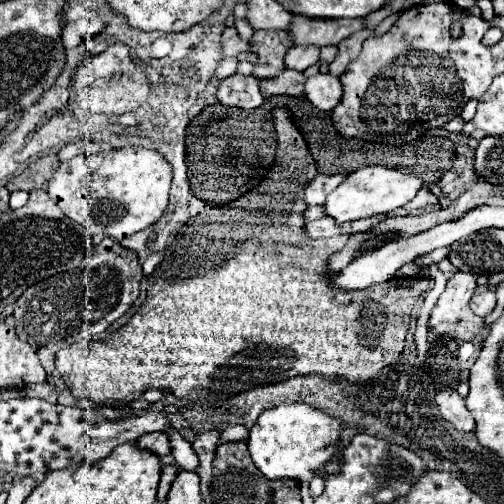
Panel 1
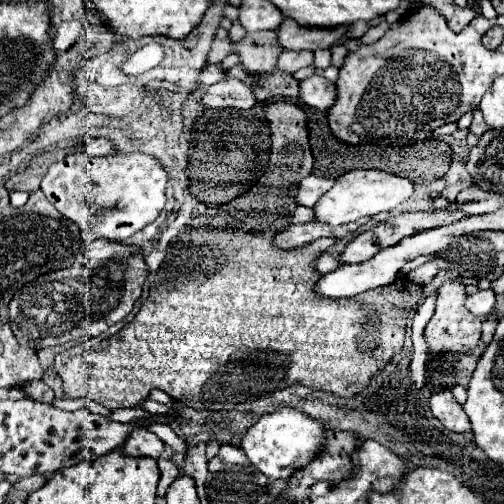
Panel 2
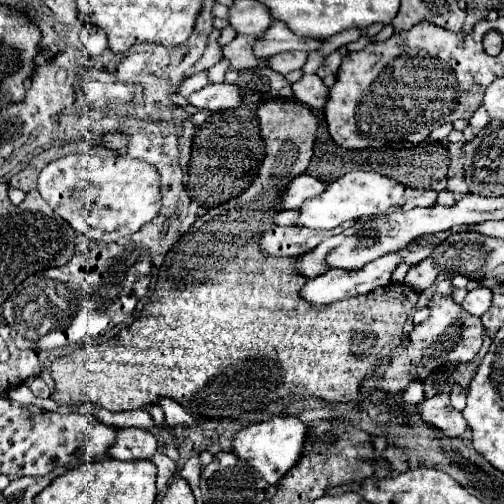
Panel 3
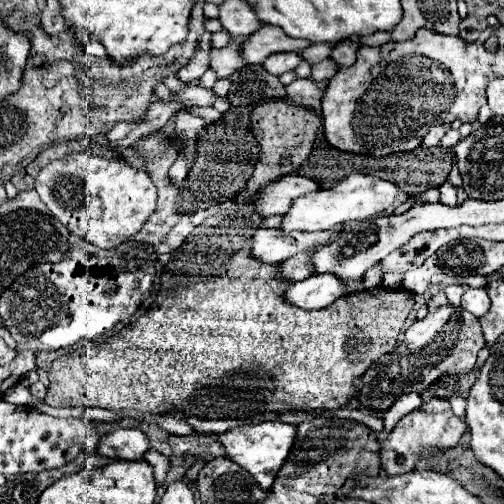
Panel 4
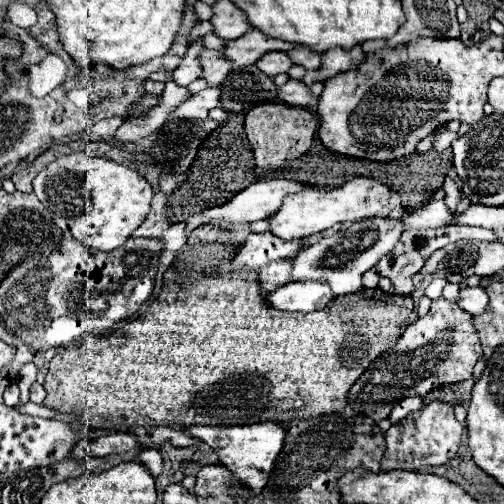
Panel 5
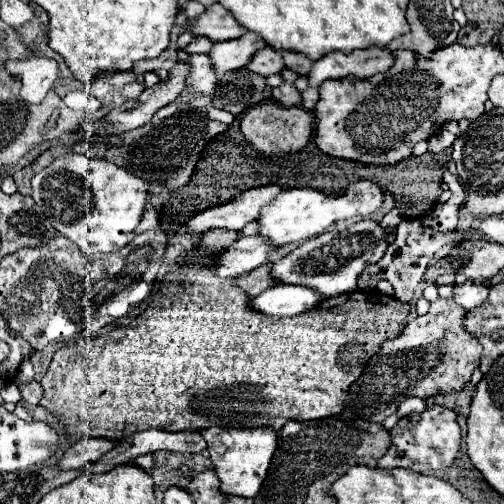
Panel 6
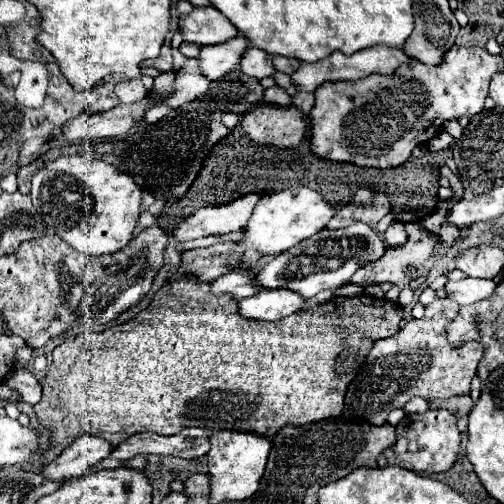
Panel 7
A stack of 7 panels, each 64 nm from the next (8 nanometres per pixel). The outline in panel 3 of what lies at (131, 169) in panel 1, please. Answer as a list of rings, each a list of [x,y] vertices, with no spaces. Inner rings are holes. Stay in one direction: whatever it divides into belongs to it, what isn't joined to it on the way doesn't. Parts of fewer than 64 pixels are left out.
[[[64,156],[50,162],[40,172],[38,192],[50,204],[50,208],[76,232],[106,246],[118,242],[118,238],[138,232],[144,224],[158,216],[162,206],[160,176],[156,168],[130,156]]]

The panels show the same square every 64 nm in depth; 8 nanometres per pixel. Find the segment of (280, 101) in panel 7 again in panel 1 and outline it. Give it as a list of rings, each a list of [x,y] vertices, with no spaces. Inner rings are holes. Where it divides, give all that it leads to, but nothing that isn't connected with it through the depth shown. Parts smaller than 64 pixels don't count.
[[[316,74],[316,76],[310,76],[304,84],[304,94],[306,98],[318,108],[318,110],[324,110],[324,112],[330,112],[338,102],[340,102],[340,96],[342,96],[342,84],[336,76],[332,74]]]

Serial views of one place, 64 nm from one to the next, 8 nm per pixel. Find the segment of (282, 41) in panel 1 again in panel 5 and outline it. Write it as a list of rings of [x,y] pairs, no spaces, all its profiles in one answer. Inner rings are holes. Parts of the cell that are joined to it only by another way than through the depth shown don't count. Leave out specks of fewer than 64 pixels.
[[[214,50],[200,52],[198,60],[200,60],[200,66],[202,66],[200,78],[204,78],[208,86],[218,86],[220,80],[224,80],[232,70],[232,64],[228,60],[224,60],[220,56],[220,52],[214,52]]]

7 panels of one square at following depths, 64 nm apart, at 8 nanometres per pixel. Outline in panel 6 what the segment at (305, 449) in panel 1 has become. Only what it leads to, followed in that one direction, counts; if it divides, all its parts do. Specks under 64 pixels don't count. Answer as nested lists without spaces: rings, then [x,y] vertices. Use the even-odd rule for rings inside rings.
[[[208,428],[202,430],[202,436],[208,442],[212,470],[220,478],[220,490],[228,496],[256,496],[266,478],[270,458],[276,450],[276,432],[272,428]]]

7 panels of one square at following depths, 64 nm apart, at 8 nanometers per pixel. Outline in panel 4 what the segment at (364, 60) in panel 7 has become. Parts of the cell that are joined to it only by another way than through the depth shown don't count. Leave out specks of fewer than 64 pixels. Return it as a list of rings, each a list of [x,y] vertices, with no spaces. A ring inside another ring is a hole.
[[[340,42],[334,46],[330,52],[330,60],[342,68],[342,66],[352,66],[356,62],[356,50],[360,48],[358,42]]]

